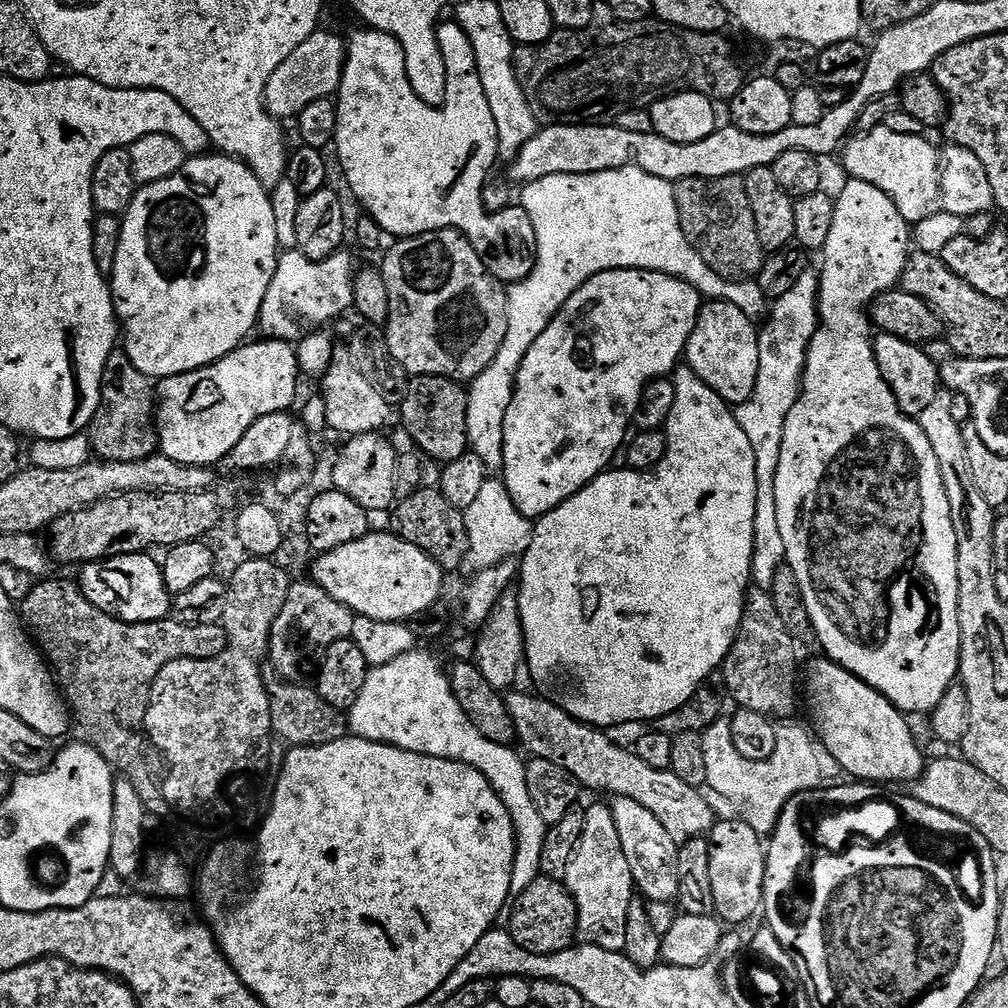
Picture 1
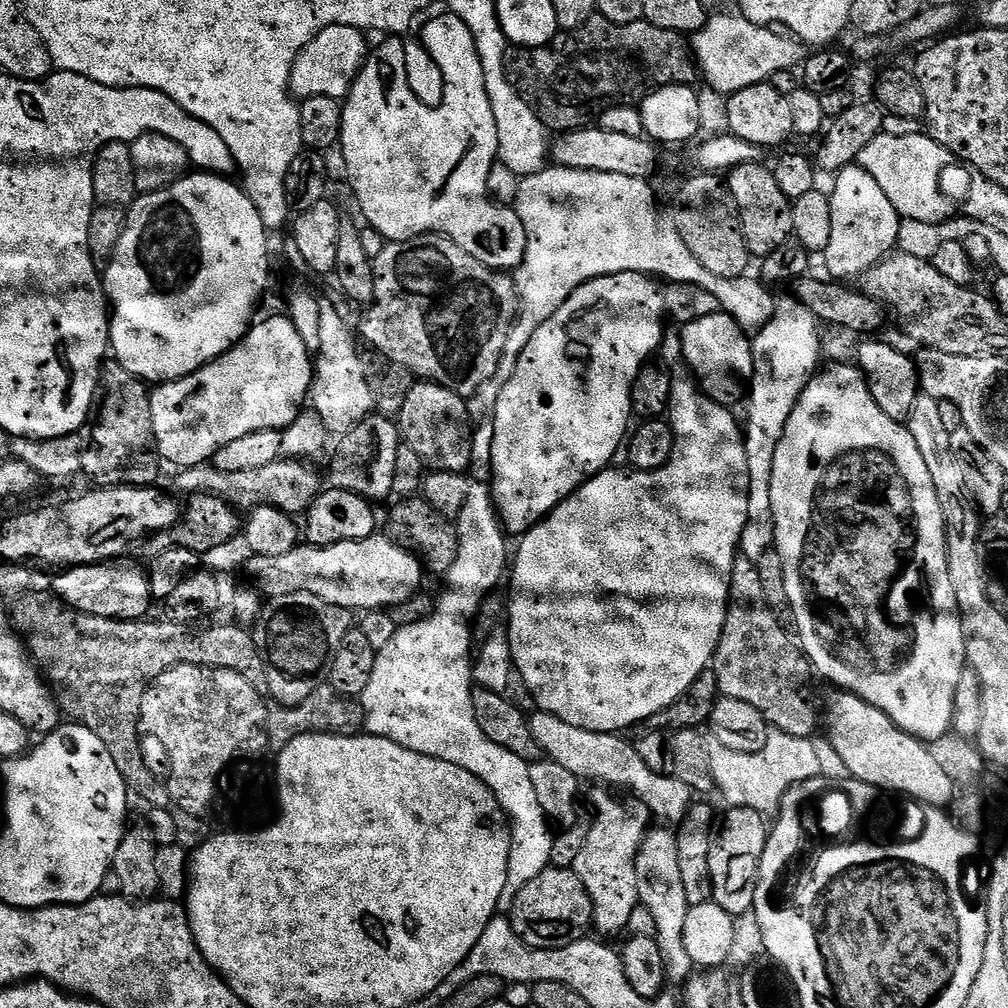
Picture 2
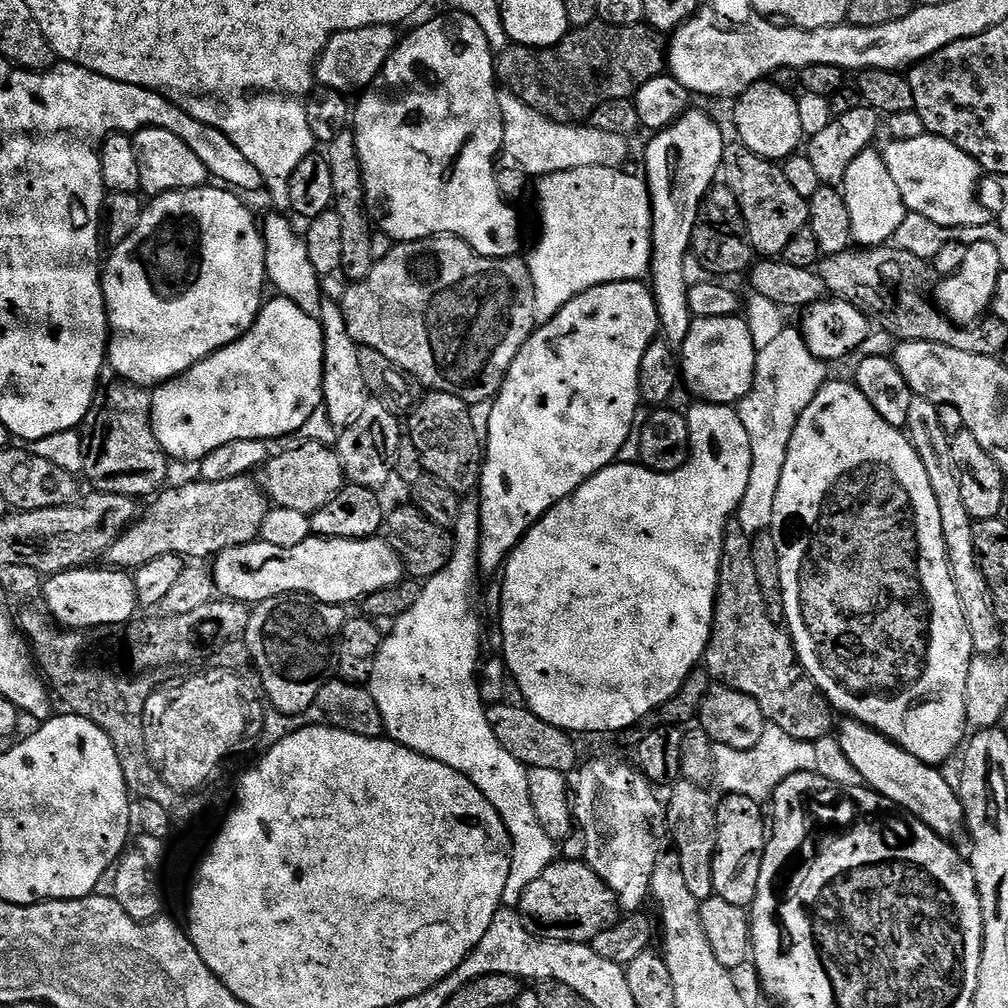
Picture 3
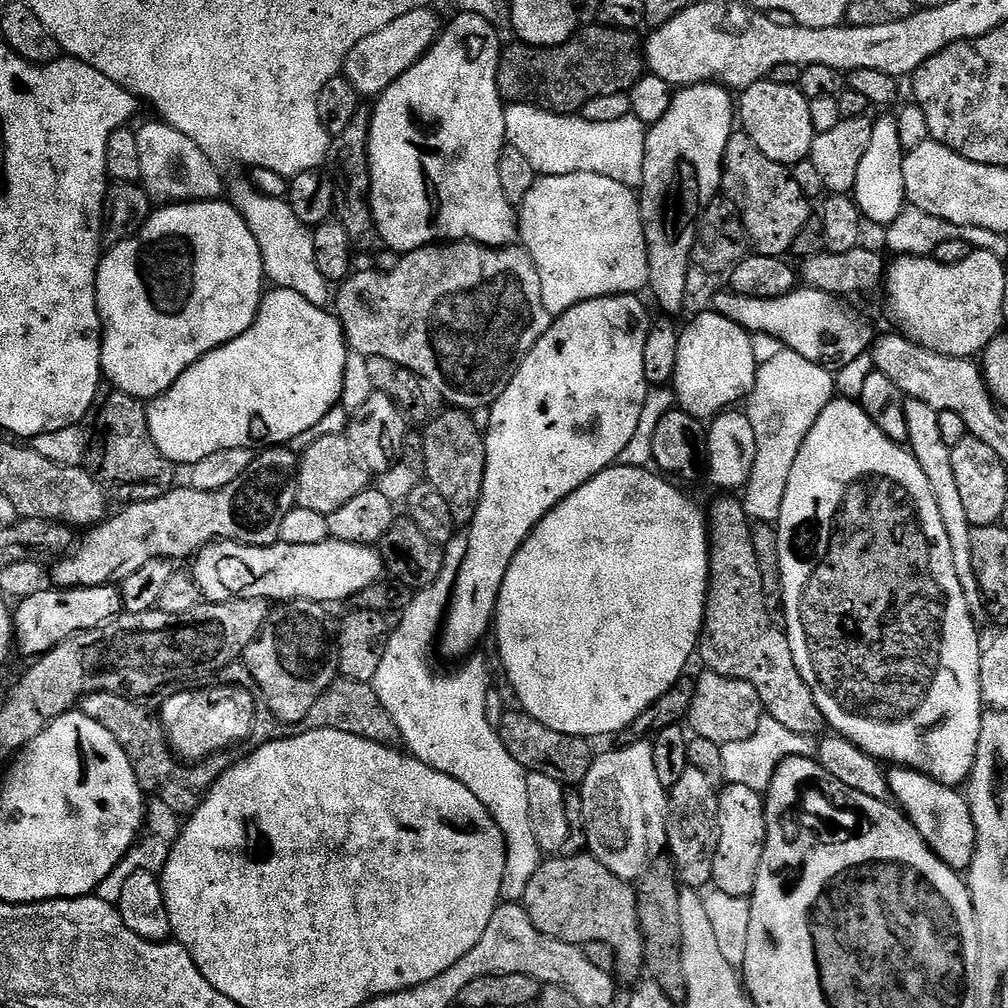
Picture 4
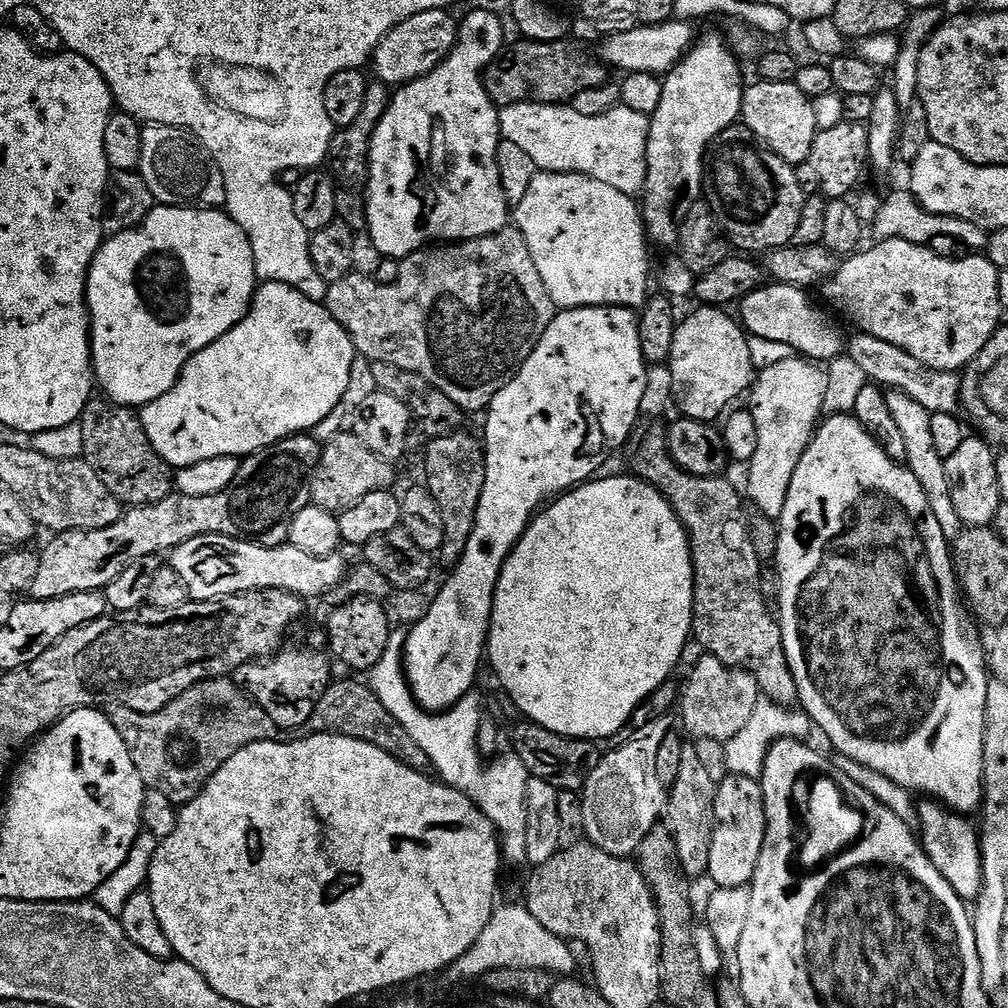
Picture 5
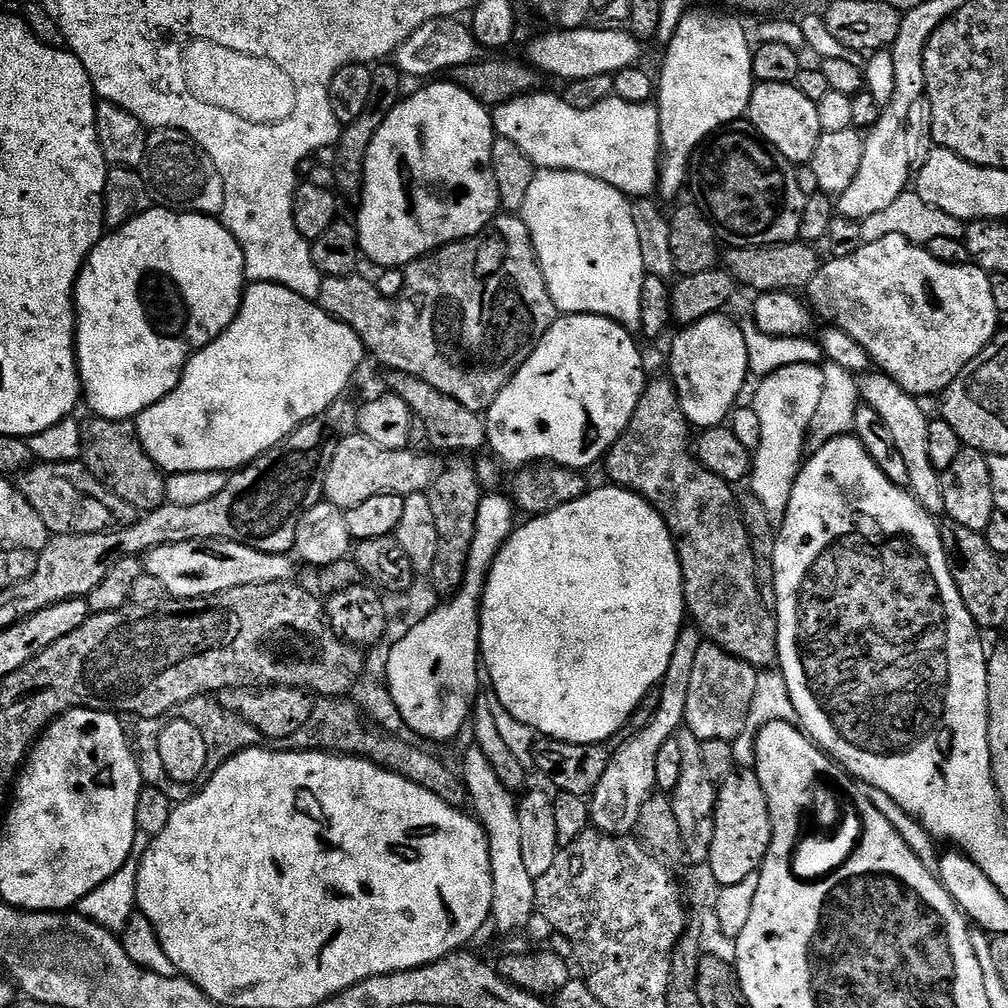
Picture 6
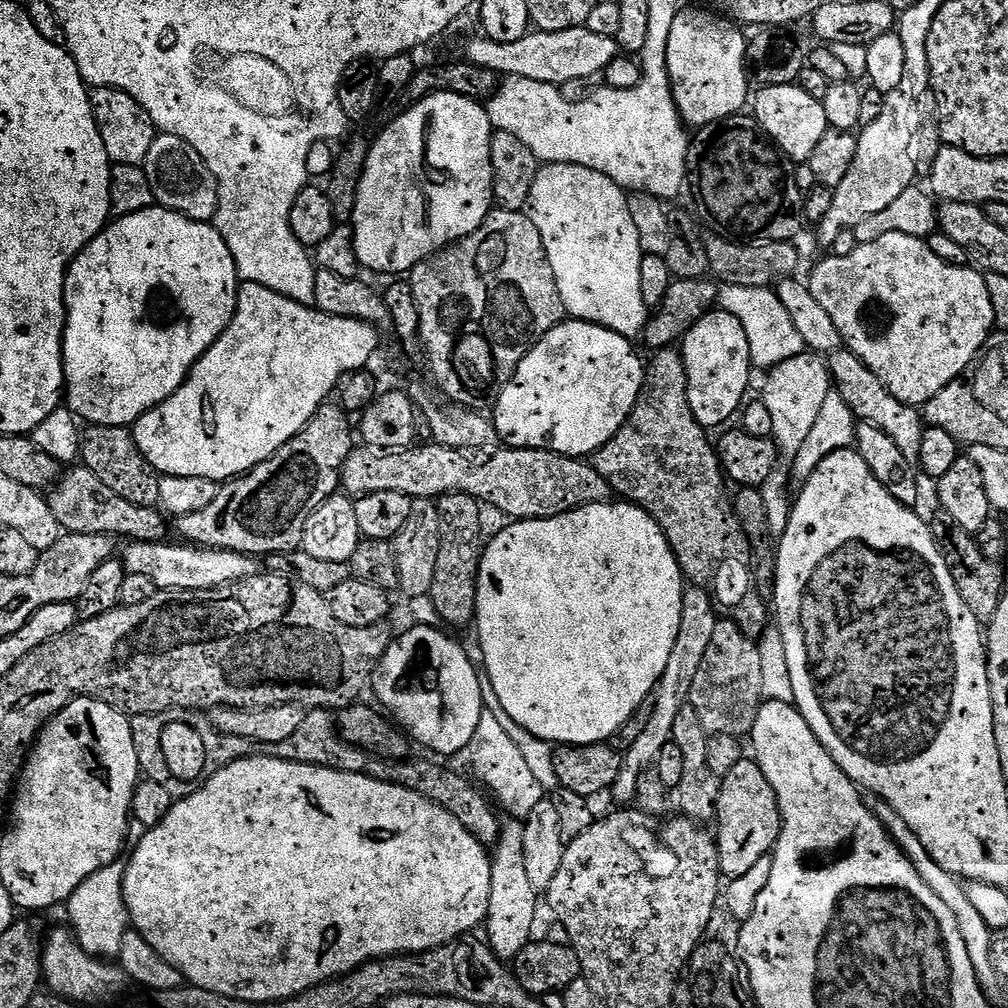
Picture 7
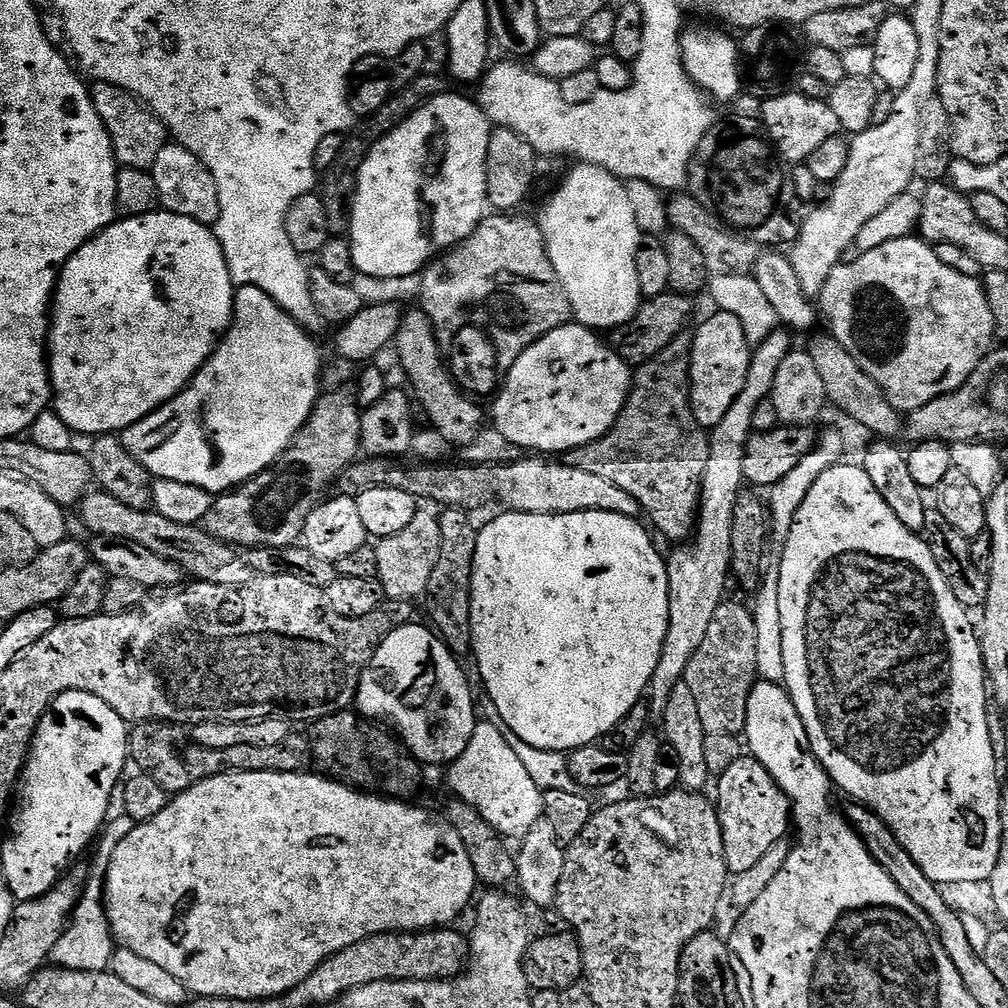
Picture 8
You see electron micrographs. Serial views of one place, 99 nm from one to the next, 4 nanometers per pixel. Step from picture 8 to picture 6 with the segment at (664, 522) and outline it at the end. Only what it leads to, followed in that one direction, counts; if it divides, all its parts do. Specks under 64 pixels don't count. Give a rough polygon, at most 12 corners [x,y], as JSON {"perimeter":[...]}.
{"perimeter":[[649,379],[602,468],[666,522],[686,612],[754,669],[776,618],[733,485]]}

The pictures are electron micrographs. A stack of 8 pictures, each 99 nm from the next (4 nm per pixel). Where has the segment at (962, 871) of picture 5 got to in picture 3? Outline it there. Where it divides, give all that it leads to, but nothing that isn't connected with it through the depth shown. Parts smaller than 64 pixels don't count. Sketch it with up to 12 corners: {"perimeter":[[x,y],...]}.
{"perimeter":[[857,720],[839,725],[857,777],[945,838],[965,831],[939,767]]}

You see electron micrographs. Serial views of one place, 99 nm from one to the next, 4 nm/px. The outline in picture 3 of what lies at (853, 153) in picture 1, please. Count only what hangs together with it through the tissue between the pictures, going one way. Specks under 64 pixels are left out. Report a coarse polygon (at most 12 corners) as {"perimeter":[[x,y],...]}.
{"perimeter":[[931,134],[892,140],[886,170],[908,212],[989,223],[982,169]]}

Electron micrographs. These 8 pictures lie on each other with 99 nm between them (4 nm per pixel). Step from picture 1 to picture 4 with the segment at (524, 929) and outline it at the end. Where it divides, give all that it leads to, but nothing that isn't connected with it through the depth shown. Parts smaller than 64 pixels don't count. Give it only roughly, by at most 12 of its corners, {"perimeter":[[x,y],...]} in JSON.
{"perimeter":[[591,854],[545,859],[522,906],[536,929],[645,967],[636,889]]}

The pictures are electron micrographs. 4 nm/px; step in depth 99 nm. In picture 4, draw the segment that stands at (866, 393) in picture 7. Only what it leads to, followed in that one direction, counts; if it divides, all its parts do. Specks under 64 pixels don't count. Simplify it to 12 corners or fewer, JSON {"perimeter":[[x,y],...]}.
{"perimeter":[[921,400],[904,405],[907,447],[922,466],[967,611],[982,597],[970,558],[973,527],[954,479],[952,449],[939,412]]}

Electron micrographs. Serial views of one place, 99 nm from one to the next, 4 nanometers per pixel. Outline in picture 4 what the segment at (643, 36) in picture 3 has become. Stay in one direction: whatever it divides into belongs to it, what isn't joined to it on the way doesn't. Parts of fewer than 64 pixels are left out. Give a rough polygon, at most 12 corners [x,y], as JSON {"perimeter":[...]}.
{"perimeter":[[595,22],[500,54],[508,104],[559,116],[629,93],[642,40]]}

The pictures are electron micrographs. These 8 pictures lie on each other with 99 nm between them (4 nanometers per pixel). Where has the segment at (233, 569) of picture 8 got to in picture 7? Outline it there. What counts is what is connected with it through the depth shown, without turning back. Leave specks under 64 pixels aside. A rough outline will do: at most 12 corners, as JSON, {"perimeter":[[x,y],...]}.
{"perimeter":[[69,467],[46,499],[65,533],[158,544],[163,511]]}

